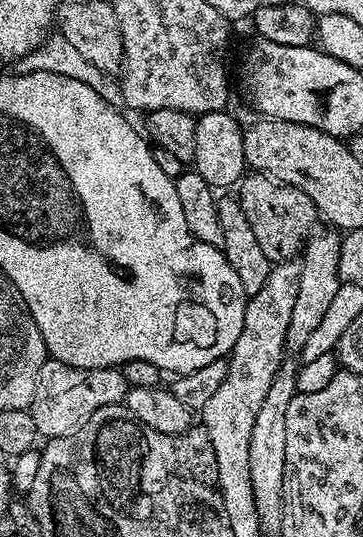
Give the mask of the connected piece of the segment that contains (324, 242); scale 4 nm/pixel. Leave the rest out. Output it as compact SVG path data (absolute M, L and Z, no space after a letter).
M336 229L317 230L308 236L302 252L302 266L298 277L298 297L294 297L294 309L290 309L290 325L286 329L285 352L303 352L306 341L310 341L314 329L322 325L322 317L334 305L334 296L342 282L339 269L341 232Z

